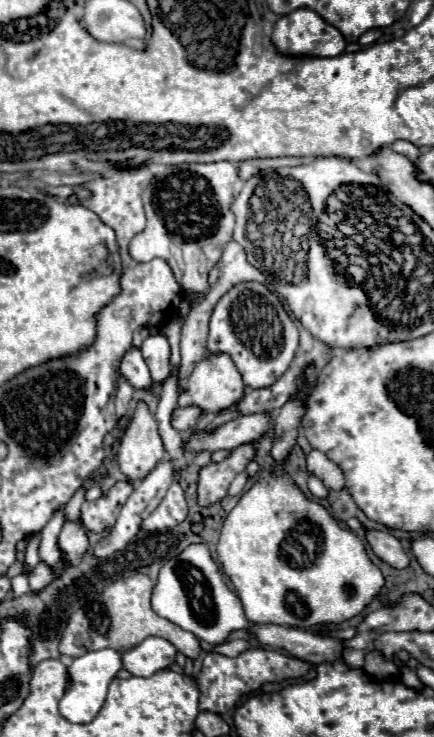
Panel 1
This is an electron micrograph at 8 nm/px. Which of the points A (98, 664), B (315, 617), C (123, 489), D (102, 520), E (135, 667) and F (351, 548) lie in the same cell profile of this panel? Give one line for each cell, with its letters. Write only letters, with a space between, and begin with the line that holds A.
A
B F
C D
E

